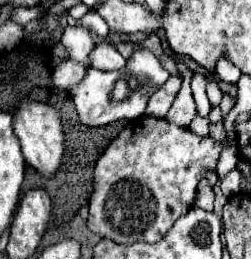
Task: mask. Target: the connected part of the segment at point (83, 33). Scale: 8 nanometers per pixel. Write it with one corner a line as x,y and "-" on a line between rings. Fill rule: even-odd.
68,25
64,35
62,35
62,43
68,49
68,59
80,61
86,67
90,67
90,51
94,47
94,37
90,33
88,27
84,25

